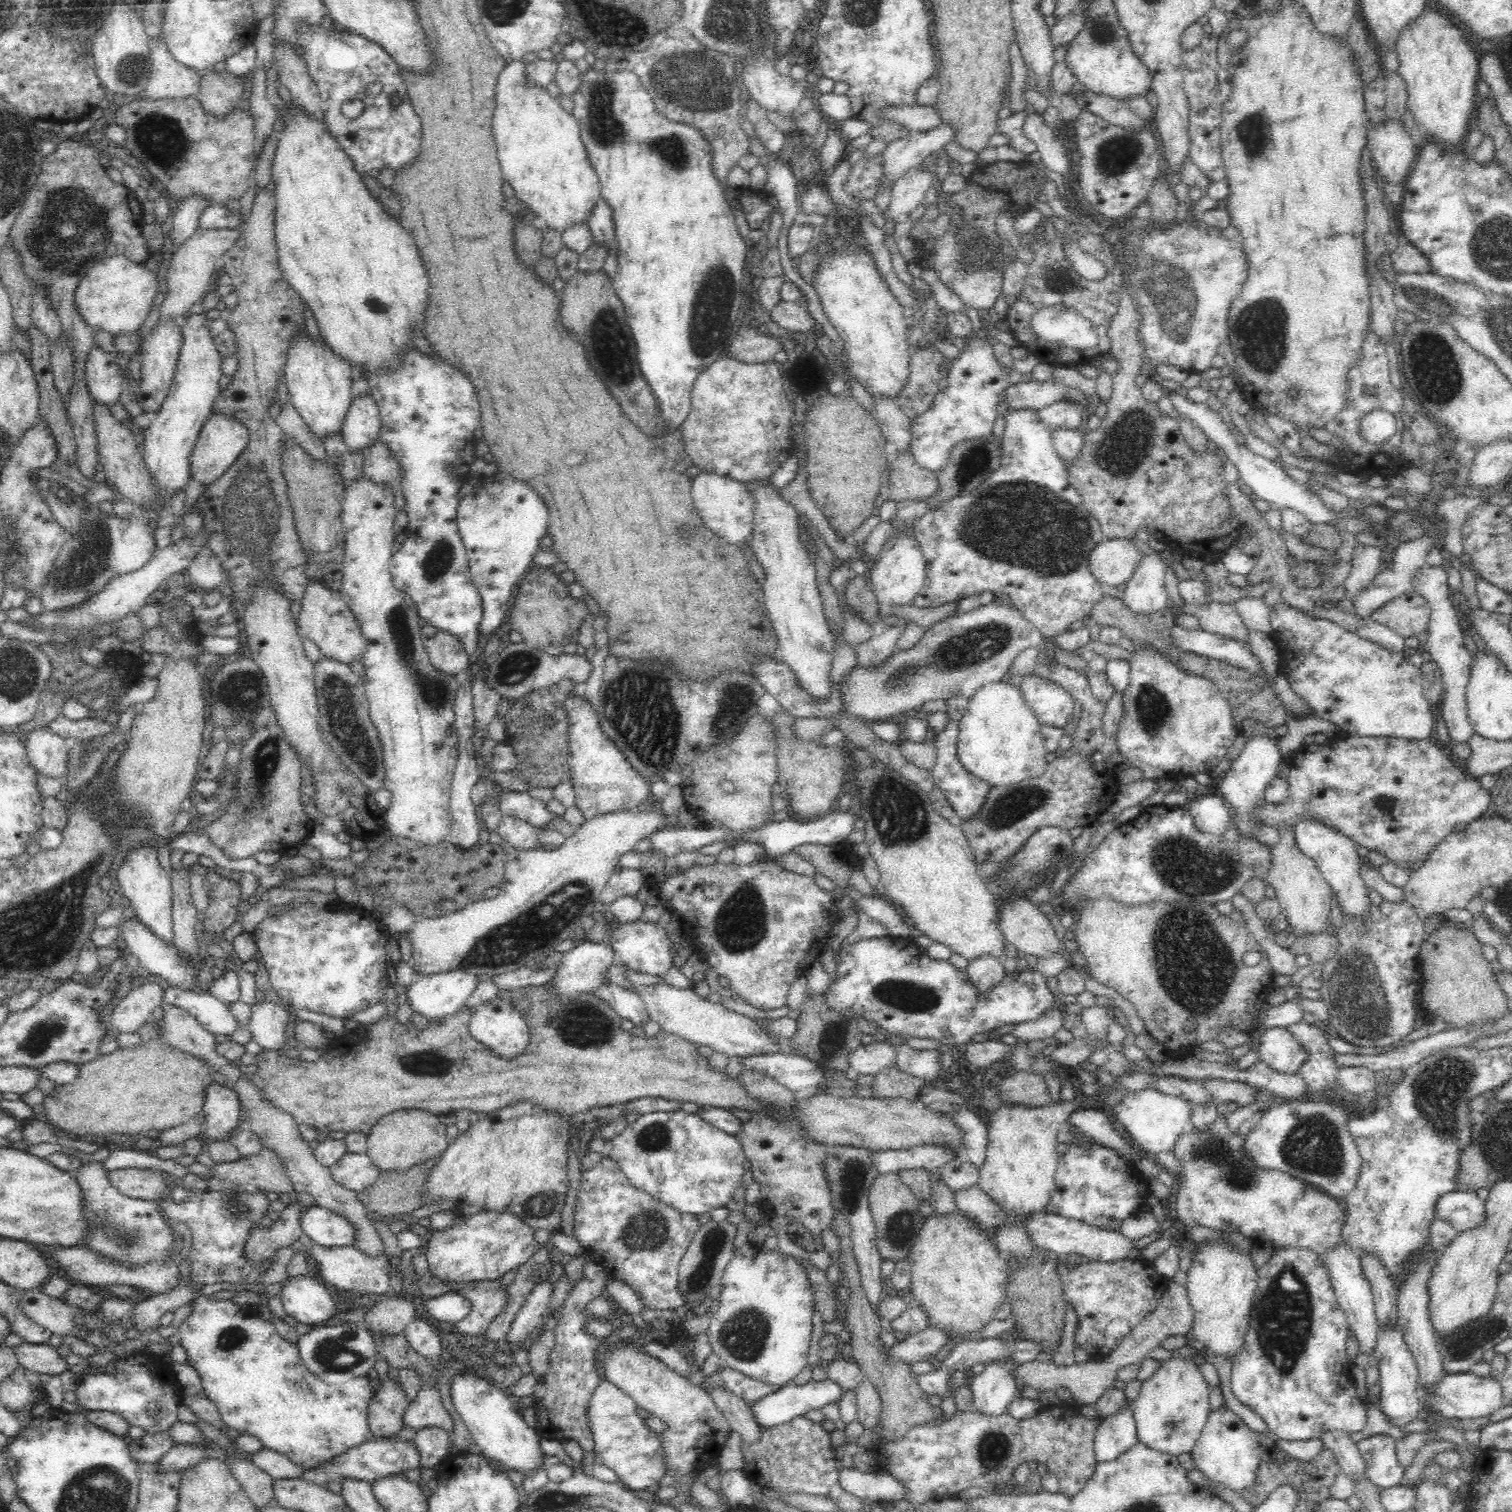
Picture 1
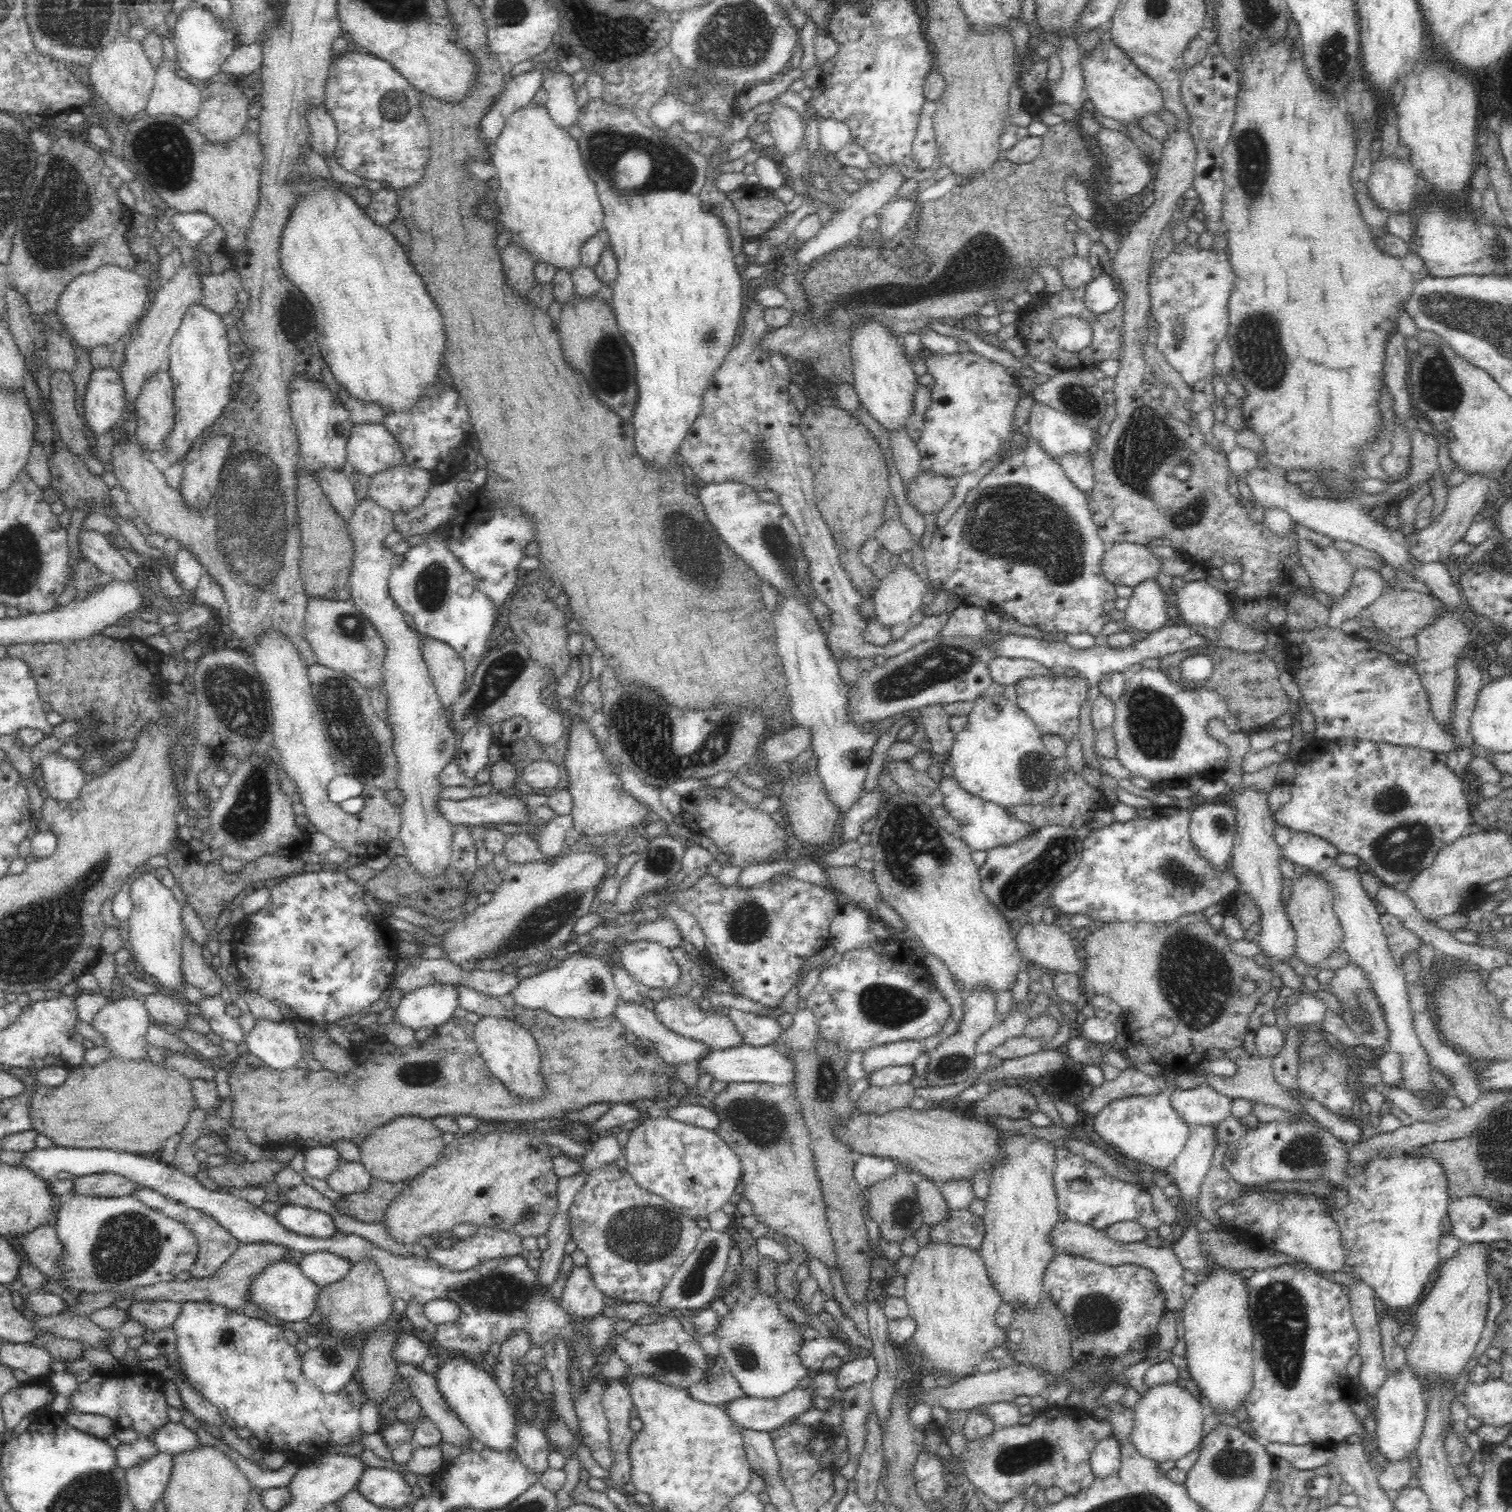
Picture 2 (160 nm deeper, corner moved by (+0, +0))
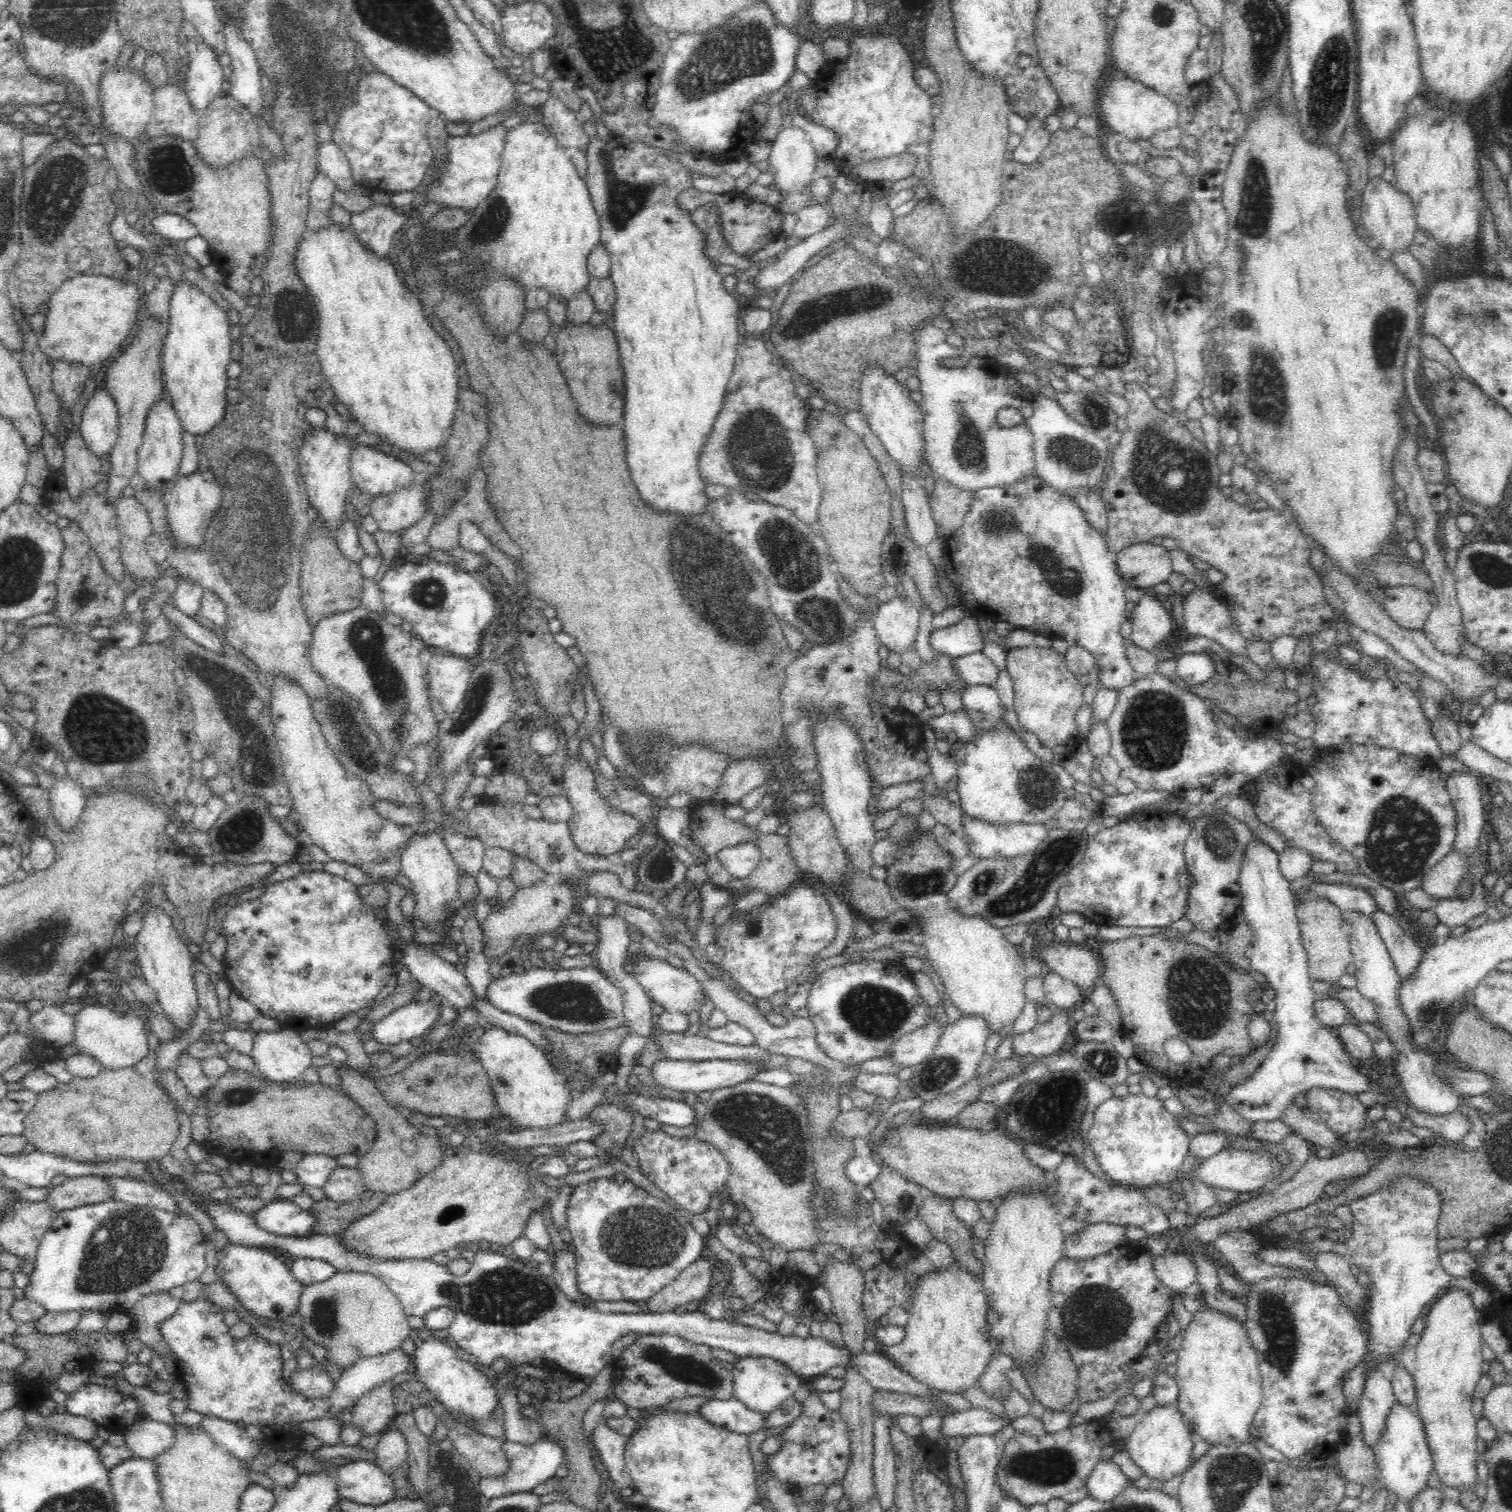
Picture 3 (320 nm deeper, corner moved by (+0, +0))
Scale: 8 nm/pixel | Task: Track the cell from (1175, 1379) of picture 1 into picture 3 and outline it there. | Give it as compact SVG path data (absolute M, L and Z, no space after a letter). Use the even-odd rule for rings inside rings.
M1172 1404L1150 1410L1140 1420L1140 1424L1136 1426L1130 1440L1125 1444L1125 1451L1130 1455L1132 1462L1141 1469L1140 1476L1164 1484L1170 1482L1174 1476L1182 1474L1190 1466L1194 1441L1195 1437L1186 1427L1182 1414L1176 1404Z

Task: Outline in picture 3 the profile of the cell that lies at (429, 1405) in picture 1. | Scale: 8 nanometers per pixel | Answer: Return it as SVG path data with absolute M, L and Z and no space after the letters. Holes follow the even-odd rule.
M395 1427L380 1435L374 1450L374 1465L380 1467L386 1475L394 1477L401 1472L401 1464L407 1460L406 1438Z

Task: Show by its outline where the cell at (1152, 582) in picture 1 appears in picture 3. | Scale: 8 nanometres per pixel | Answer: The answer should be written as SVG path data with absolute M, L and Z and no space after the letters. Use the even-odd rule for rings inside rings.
M1143 594L1129 620L1132 623L1130 641L1138 648L1152 652L1172 634L1171 613L1154 596Z

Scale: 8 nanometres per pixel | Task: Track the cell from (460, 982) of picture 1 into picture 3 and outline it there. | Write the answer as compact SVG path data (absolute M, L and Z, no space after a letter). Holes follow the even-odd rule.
M432 1001L408 1003L378 1020L370 1030L374 1041L392 1046L422 1037L440 1016L440 1005Z

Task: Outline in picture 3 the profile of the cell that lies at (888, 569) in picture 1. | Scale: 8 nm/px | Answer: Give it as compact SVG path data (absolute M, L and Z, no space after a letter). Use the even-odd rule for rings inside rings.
M892 594L892 600L888 603L881 603L873 618L879 644L888 648L890 652L896 652L901 656L910 647L914 647L920 617L921 612L909 599L902 601L897 595Z

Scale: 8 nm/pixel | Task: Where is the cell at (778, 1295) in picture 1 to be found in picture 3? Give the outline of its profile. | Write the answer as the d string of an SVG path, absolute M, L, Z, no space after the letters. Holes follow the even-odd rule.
M739 1358L729 1368L734 1375L733 1397L740 1400L751 1412L768 1415L784 1401L793 1397L801 1387L802 1378L773 1358Z

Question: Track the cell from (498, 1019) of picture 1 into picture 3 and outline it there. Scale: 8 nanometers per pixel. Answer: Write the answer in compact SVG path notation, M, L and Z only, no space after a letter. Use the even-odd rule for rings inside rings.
M486 1024L474 1042L478 1059L490 1081L490 1090L494 1093L494 1107L500 1116L509 1119L508 1128L549 1129L568 1121L566 1112L572 1094L542 1049L522 1036Z

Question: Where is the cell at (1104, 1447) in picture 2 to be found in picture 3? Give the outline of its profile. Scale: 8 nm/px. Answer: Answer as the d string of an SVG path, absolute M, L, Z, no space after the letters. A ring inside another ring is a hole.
M1110 1459L1098 1463L1087 1480L1087 1493L1097 1502L1112 1502L1125 1490L1129 1480Z

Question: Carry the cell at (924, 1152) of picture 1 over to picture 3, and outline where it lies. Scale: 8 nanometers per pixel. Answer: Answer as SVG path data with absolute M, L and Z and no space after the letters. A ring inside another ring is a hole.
M863 1138L856 1139L855 1154L846 1161L845 1174L857 1187L871 1184L880 1173L880 1161L874 1156L872 1150L866 1147Z

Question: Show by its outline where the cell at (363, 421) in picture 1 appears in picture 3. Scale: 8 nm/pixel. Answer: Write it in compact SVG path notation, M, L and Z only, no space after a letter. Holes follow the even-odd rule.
M358 444L350 456L354 488L374 498L406 490L414 484L414 472L404 462Z

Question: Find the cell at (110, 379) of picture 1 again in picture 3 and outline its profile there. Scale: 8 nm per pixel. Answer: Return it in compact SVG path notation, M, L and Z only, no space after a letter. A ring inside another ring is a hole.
M104 386L96 388L83 410L80 430L86 447L98 458L108 458L119 438L119 419L115 401Z

